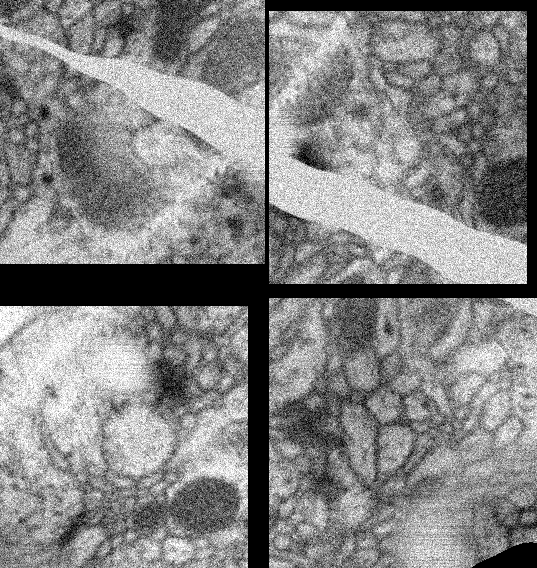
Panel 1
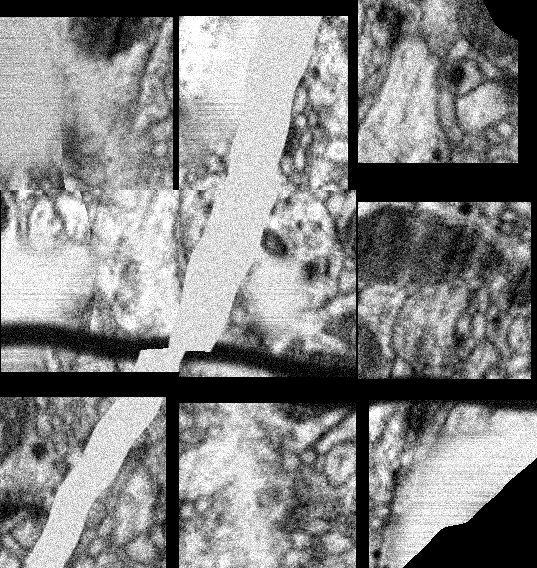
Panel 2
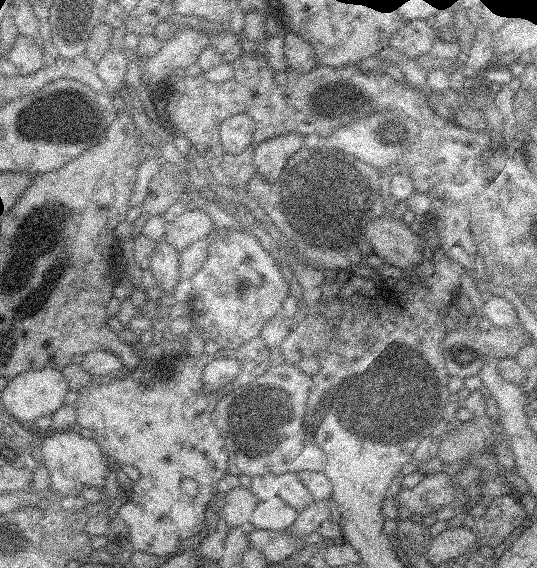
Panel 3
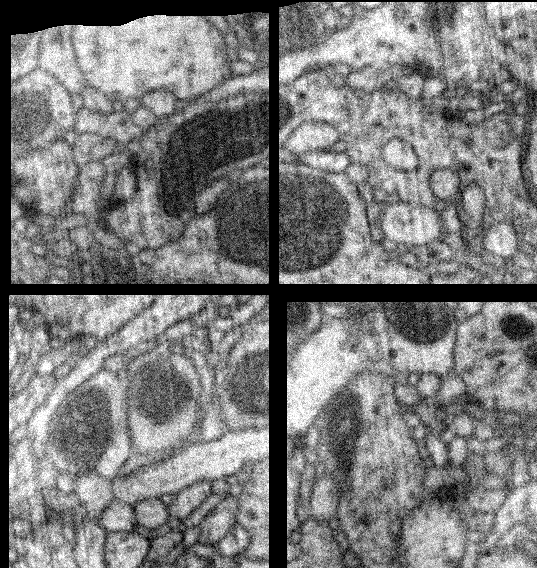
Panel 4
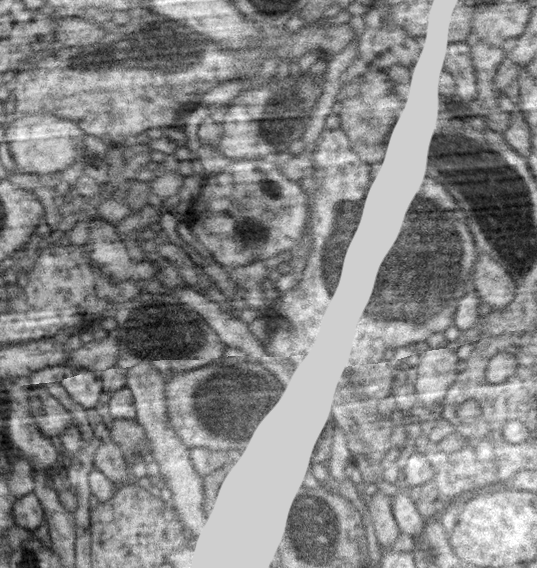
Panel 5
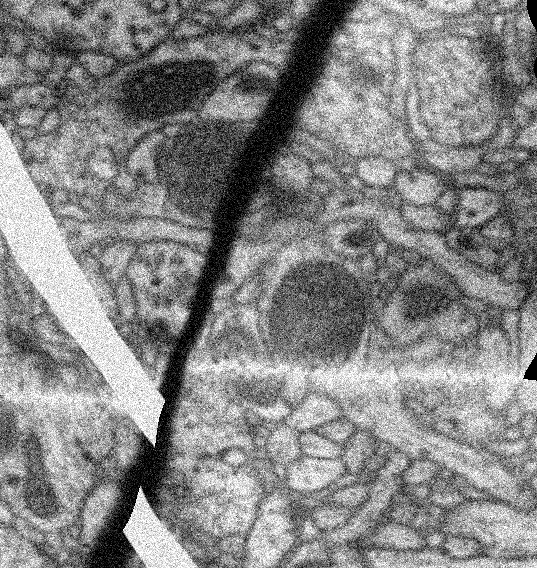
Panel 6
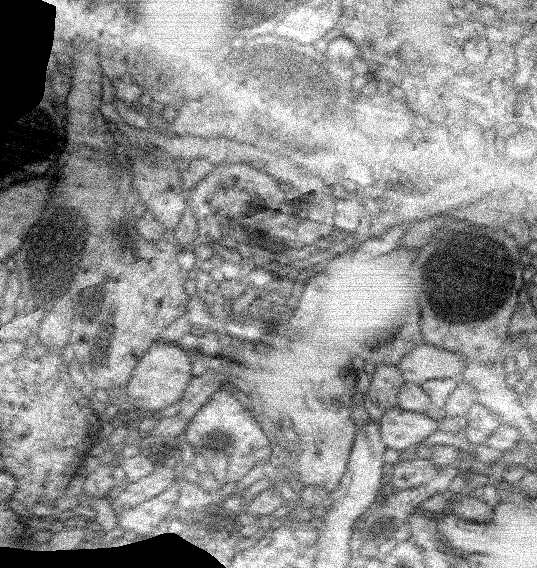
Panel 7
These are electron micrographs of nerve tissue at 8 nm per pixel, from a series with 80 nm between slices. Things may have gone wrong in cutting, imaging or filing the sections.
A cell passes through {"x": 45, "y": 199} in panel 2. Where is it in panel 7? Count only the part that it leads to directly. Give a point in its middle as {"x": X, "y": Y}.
{"x": 400, "y": 430}

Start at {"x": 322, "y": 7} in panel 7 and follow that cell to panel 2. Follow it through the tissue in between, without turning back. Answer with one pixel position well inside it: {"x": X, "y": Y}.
{"x": 341, "y": 460}

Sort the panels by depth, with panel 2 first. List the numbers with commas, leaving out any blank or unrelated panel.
2, 1, 4, 5, 7, 6, 3

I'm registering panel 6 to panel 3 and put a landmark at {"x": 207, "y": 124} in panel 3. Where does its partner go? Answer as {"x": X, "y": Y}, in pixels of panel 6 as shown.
{"x": 70, "y": 172}

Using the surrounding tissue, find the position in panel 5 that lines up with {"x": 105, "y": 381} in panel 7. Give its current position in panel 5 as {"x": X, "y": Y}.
{"x": 22, "y": 89}

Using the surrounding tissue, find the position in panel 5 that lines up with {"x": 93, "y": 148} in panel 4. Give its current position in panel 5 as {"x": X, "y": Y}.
{"x": 461, "y": 68}

